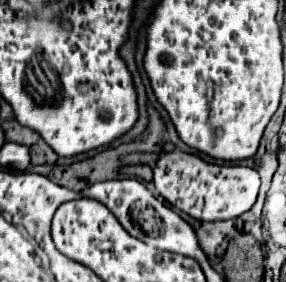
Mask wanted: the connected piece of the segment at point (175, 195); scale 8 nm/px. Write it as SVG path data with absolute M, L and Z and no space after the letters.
M172 151L158 157L154 165L154 187L176 209L202 219L236 219L256 203L260 177L256 169L244 165L214 165L184 151Z

